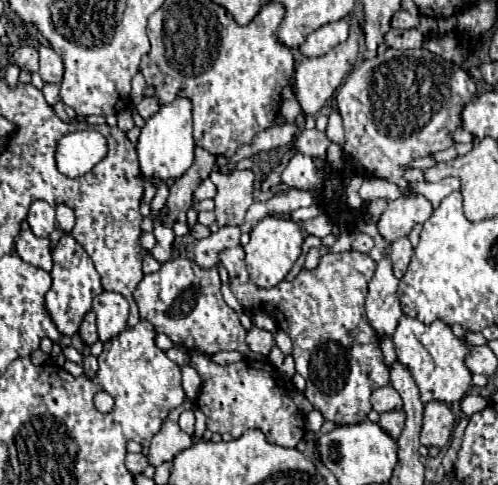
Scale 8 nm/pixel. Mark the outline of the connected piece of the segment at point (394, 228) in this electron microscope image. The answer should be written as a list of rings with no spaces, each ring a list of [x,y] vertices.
[[[407,194],[387,204],[377,226],[385,240],[395,242],[407,236],[415,224],[423,224],[431,212],[433,206],[423,194]]]

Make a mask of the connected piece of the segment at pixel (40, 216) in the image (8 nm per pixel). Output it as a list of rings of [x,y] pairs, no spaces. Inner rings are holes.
[[[35,200],[29,208],[27,222],[35,236],[47,238],[55,230],[55,208],[43,200]]]

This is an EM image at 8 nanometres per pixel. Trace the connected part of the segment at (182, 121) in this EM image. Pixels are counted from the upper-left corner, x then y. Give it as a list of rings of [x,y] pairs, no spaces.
[[[177,96],[171,104],[161,104],[159,112],[155,112],[155,116],[149,116],[141,128],[137,154],[143,176],[155,176],[161,180],[183,176],[193,164],[193,148],[195,142],[191,128],[191,100],[187,100],[187,96]]]

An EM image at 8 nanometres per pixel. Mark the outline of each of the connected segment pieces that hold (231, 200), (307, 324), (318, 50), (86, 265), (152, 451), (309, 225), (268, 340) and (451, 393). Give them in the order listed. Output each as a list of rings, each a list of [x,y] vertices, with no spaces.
[[[213,170],[209,178],[217,186],[217,224],[243,224],[245,212],[253,204],[255,174],[251,170],[235,170],[231,174],[221,174],[219,170]]]
[[[241,246],[229,248],[221,252],[221,264],[229,272],[231,280],[231,292],[239,300],[239,304],[247,312],[257,312],[263,310],[273,320],[277,326],[293,340],[293,358],[297,364],[297,372],[307,380],[305,396],[307,400],[321,410],[325,420],[337,422],[337,424],[357,424],[367,418],[369,412],[369,398],[371,392],[383,384],[389,384],[389,366],[383,362],[383,352],[379,348],[379,338],[375,336],[375,330],[371,324],[367,324],[365,312],[365,296],[367,296],[367,284],[375,272],[377,262],[369,254],[361,252],[329,252],[321,256],[319,264],[313,270],[303,268],[295,280],[279,282],[273,288],[257,288],[251,284],[249,272],[245,268],[245,252]]]
[[[337,20],[331,24],[325,24],[311,34],[307,34],[305,42],[299,46],[299,52],[307,58],[317,58],[333,50],[337,44],[345,42],[349,36],[349,24],[347,20]]]
[[[65,234],[55,252],[53,252],[53,270],[51,270],[51,278],[53,278],[53,286],[45,296],[45,304],[47,310],[53,318],[53,322],[57,324],[61,334],[73,336],[79,330],[79,324],[83,320],[83,316],[91,310],[91,302],[93,298],[103,292],[100,275],[97,274],[93,260],[89,258],[89,254],[83,250],[81,244],[77,244],[75,238],[71,238],[71,234]]]
[[[165,420],[159,434],[155,434],[155,438],[151,440],[149,446],[149,464],[153,466],[161,466],[167,460],[173,460],[183,448],[189,448],[193,444],[193,438],[187,436],[177,422]]]
[[[319,214],[317,218],[303,222],[303,226],[305,226],[305,232],[307,232],[307,234],[319,236],[319,238],[325,238],[325,236],[331,234],[331,230],[333,230],[331,216],[327,216],[327,214]]]
[[[251,328],[247,332],[247,344],[251,348],[251,352],[267,356],[271,352],[271,348],[275,346],[275,338],[271,332],[267,330],[259,330],[259,328]]]
[[[401,316],[395,332],[393,332],[393,342],[397,350],[399,362],[403,362],[421,392],[421,400],[427,404],[431,400],[441,400],[441,402],[457,402],[461,400],[469,388],[471,388],[471,372],[465,366],[465,356],[469,354],[469,346],[465,340],[457,338],[447,324],[441,320],[435,320],[433,324],[423,324],[415,318]]]

